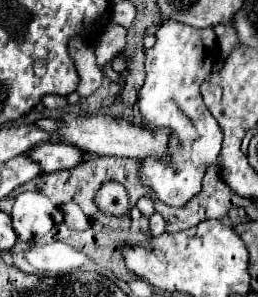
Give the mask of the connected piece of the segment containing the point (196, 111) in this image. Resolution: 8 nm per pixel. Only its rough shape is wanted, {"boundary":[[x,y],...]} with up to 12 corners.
{"boundary":[[167,20],[145,52],[145,128],[169,128],[141,180],[185,206],[223,132],[201,96],[213,28]]}

